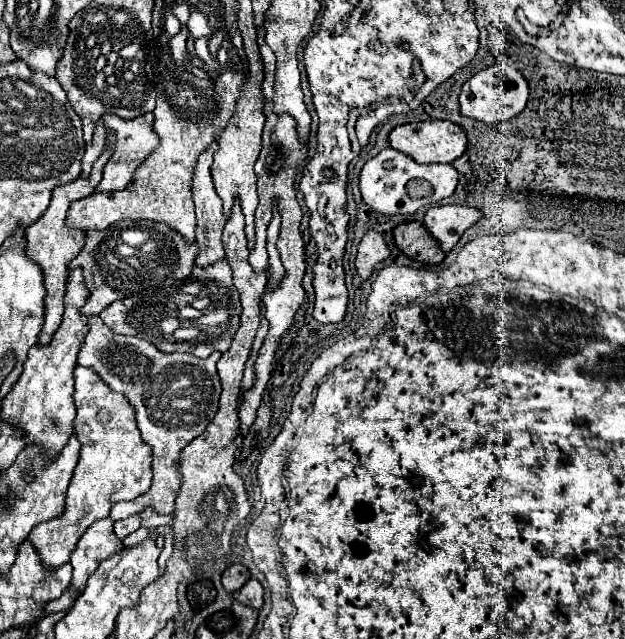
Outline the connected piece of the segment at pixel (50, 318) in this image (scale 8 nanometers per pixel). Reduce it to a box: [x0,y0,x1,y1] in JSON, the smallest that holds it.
[25,130,113,346]

